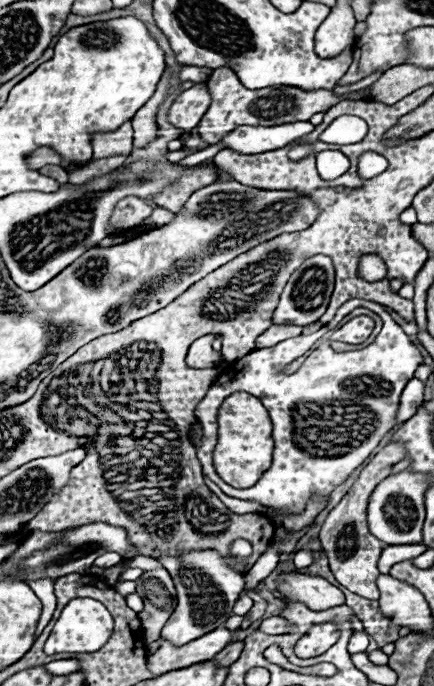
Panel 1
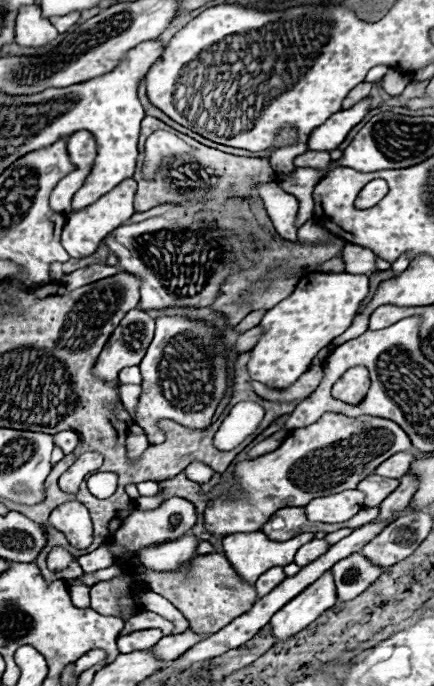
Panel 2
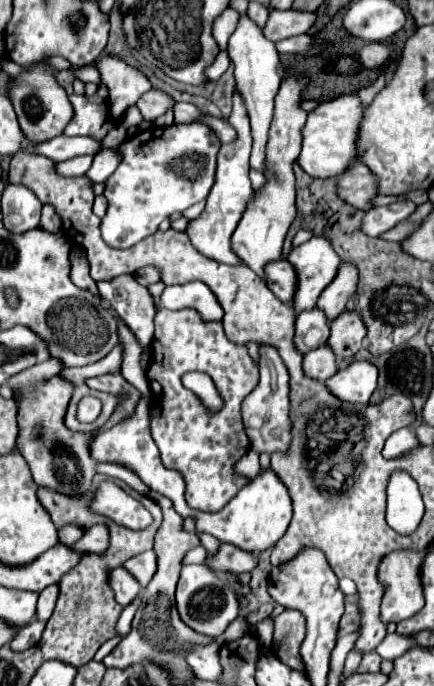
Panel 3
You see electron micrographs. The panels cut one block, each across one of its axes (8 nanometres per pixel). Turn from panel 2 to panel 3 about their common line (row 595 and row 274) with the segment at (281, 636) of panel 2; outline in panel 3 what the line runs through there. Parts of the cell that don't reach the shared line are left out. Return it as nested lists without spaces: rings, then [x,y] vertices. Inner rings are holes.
[[[314,236],[294,248],[288,256],[288,262],[296,266],[296,272],[300,276],[294,310],[302,312],[314,308],[320,292],[334,280],[340,256],[334,252],[334,246],[328,238]]]

